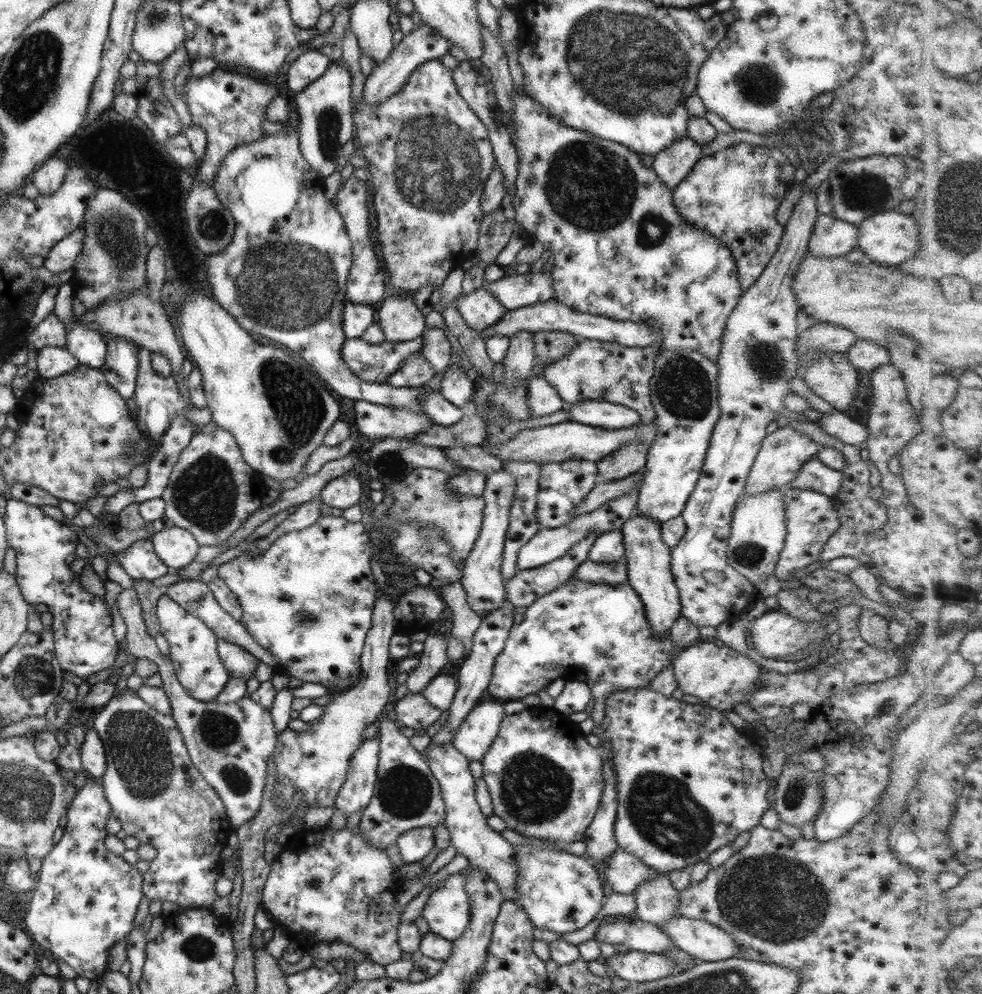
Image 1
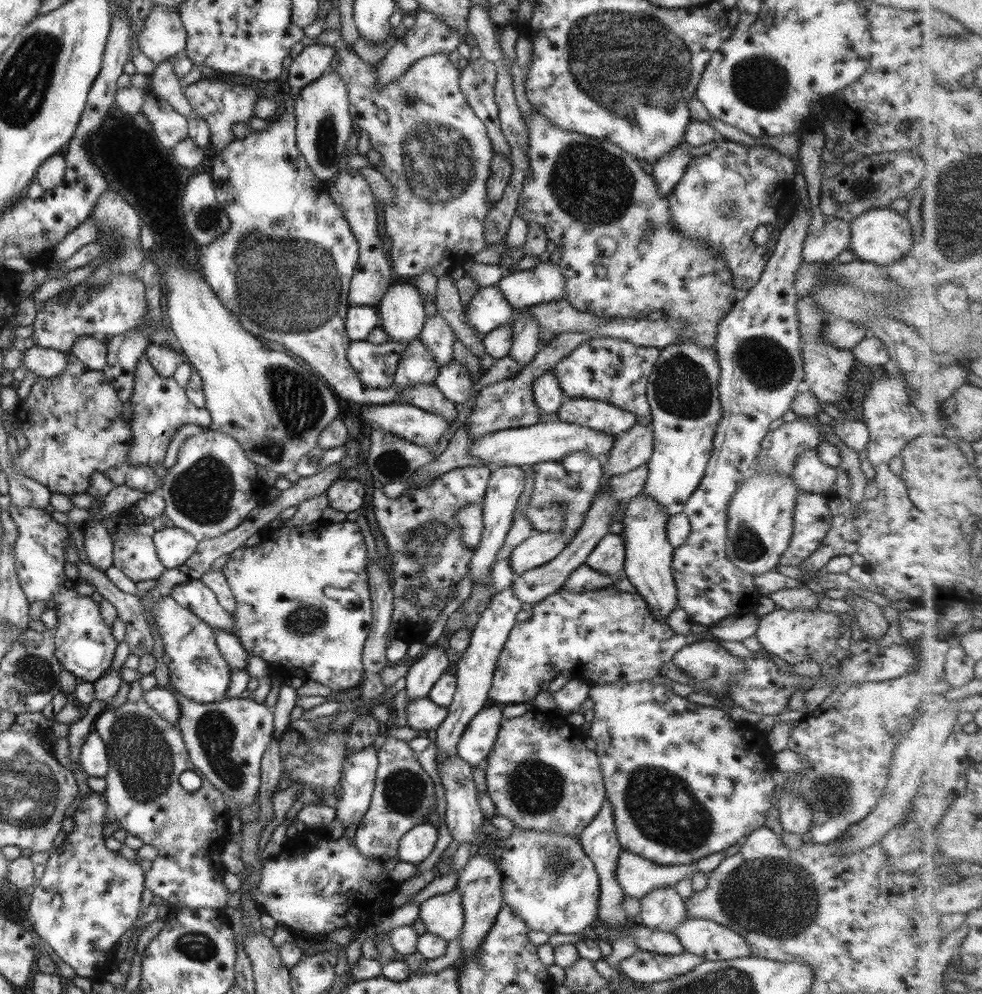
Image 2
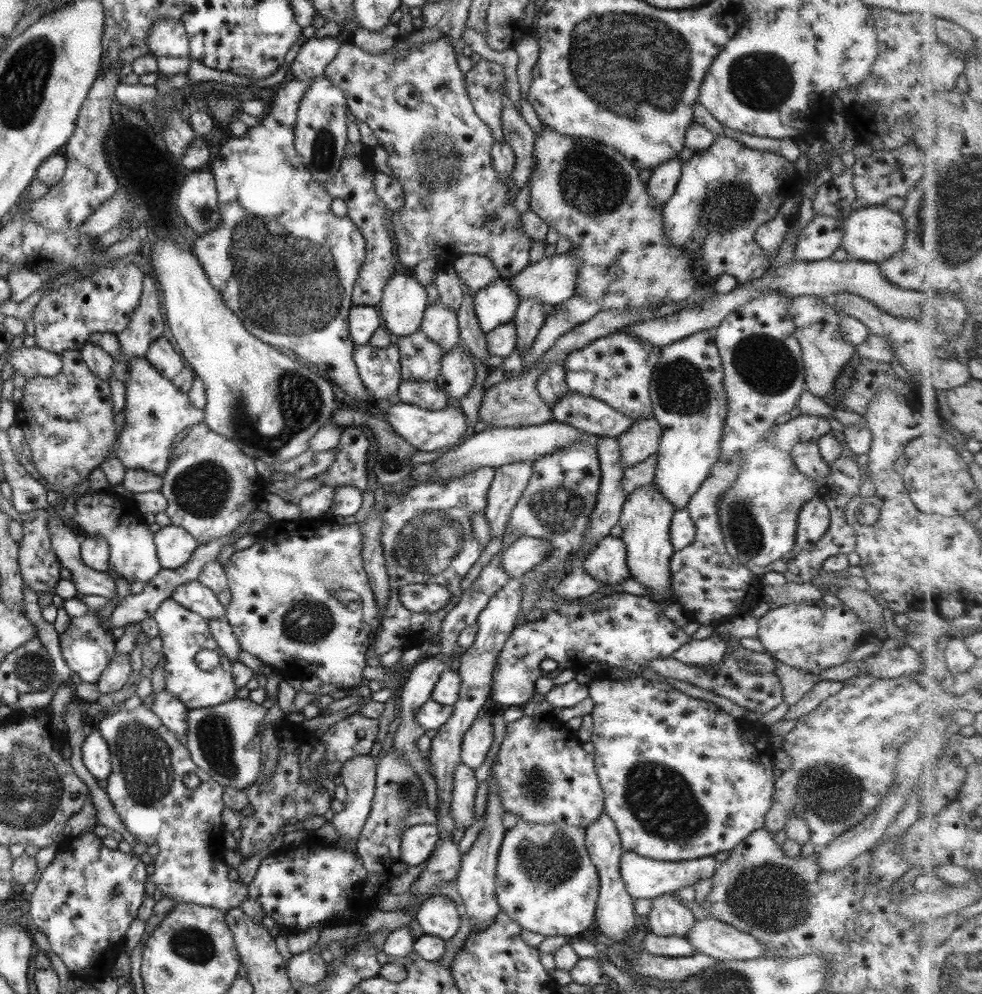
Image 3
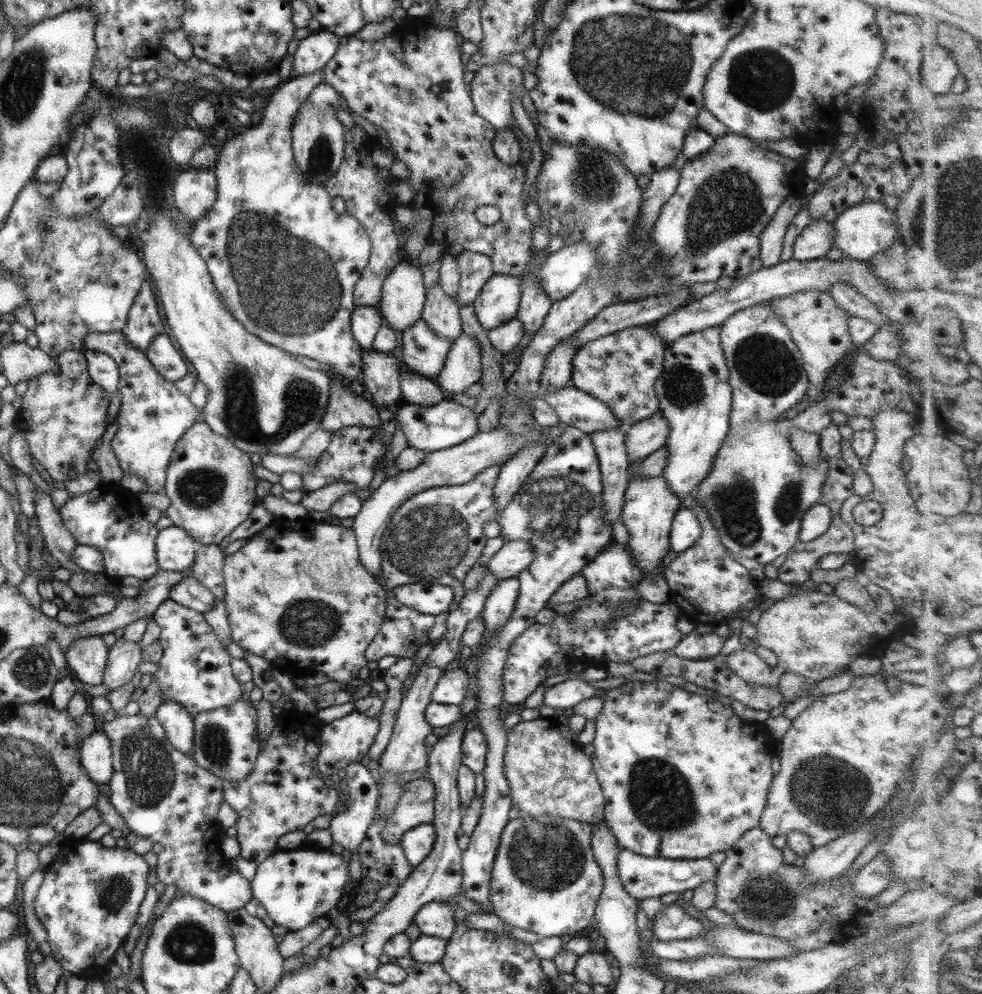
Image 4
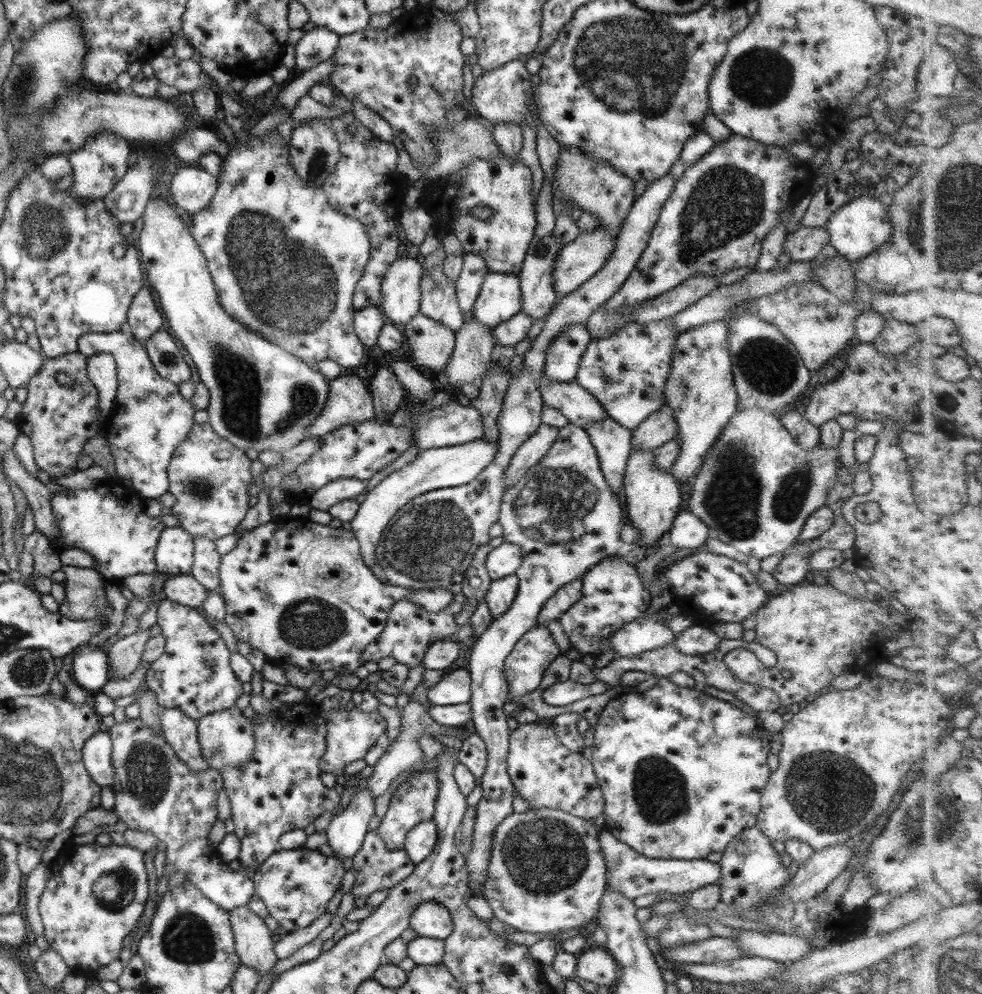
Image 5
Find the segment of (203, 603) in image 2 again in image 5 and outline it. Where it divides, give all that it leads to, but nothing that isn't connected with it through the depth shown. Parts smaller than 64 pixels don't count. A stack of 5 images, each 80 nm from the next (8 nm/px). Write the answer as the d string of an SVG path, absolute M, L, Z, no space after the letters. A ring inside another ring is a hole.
M190 573L168 575L162 591L164 598L169 602L194 609L196 606L202 606L204 598L208 595L208 590L205 590Z

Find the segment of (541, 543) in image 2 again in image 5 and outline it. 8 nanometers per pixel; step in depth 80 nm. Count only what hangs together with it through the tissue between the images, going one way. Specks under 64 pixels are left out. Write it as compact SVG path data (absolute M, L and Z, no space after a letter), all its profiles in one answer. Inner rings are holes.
M503 541L499 546L489 551L484 562L491 581L505 578L520 567L522 552L520 546Z

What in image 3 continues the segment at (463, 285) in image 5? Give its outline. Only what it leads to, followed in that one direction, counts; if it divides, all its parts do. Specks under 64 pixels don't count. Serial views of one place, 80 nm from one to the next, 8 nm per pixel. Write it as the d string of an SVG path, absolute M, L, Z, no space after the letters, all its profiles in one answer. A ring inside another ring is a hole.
M480 255L461 256L452 263L452 266L459 281L469 288L473 296L484 286L501 278L492 262Z

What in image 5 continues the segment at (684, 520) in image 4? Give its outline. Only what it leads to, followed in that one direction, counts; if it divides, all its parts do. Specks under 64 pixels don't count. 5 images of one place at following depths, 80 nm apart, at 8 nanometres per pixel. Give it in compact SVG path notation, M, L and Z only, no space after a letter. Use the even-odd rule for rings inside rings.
M679 511L672 522L672 527L669 531L669 544L673 548L677 548L678 554L694 550L704 544L704 540L711 535L710 530L689 511Z

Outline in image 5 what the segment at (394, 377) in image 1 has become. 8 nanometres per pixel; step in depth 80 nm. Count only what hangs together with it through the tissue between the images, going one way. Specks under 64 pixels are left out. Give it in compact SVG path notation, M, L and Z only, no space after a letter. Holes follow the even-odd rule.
M419 313L410 318L400 329L409 347L409 357L406 360L412 360L411 364L417 366L416 368L419 365L425 366L431 372L444 370L454 347L455 333Z

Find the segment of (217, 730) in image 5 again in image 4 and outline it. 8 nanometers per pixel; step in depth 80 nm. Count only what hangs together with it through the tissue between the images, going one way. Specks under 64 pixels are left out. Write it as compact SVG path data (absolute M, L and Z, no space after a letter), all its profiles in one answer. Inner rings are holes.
M237 700L231 706L223 706L207 712L199 712L193 720L192 760L199 768L223 780L243 780L253 770L259 753L257 712L252 703Z

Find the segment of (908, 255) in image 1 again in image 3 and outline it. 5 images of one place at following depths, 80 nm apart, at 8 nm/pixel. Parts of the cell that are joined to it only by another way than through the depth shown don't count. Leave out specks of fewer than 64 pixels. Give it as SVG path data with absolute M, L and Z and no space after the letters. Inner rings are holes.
M897 205L867 206L851 212L841 221L841 248L847 253L846 260L881 263L894 257L902 249L905 239L904 222L897 212Z

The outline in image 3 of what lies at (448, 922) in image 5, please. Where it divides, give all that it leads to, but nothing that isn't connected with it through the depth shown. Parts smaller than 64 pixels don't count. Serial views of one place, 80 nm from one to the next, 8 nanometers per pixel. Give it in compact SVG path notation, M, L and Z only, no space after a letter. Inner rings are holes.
M431 895L419 905L414 916L422 932L448 942L459 928L455 903L441 895Z

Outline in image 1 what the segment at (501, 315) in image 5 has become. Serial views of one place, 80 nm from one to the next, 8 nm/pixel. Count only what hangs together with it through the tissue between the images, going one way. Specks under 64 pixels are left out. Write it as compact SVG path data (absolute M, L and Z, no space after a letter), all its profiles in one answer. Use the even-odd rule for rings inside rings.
M483 286L455 300L454 305L463 322L471 330L483 332L499 320L505 310Z

